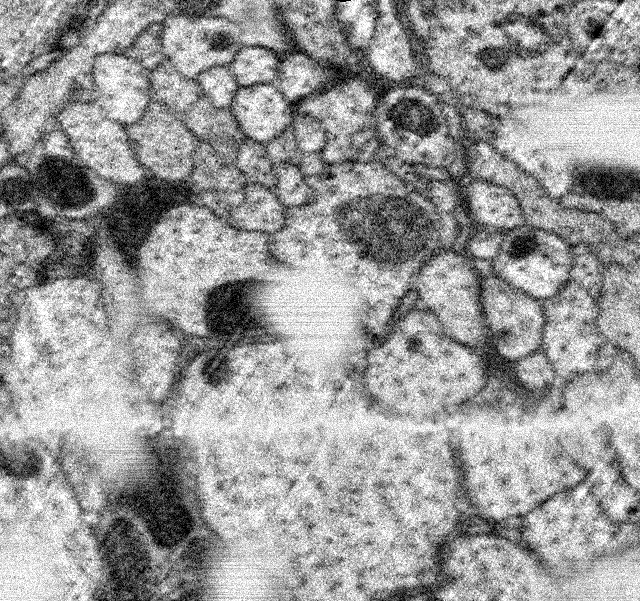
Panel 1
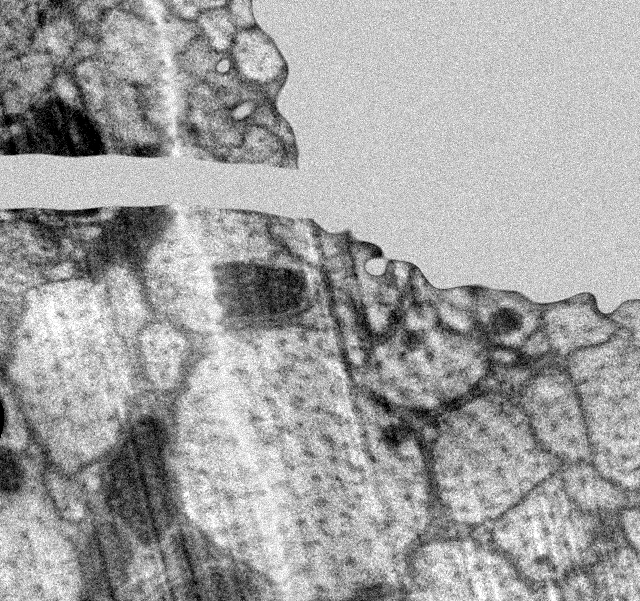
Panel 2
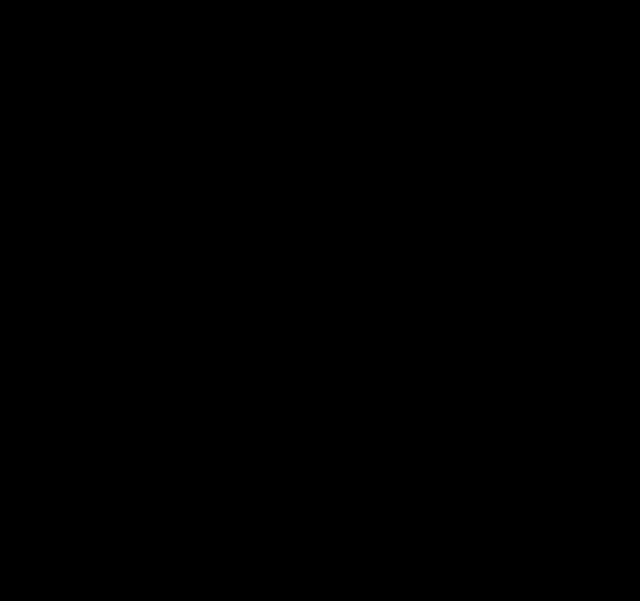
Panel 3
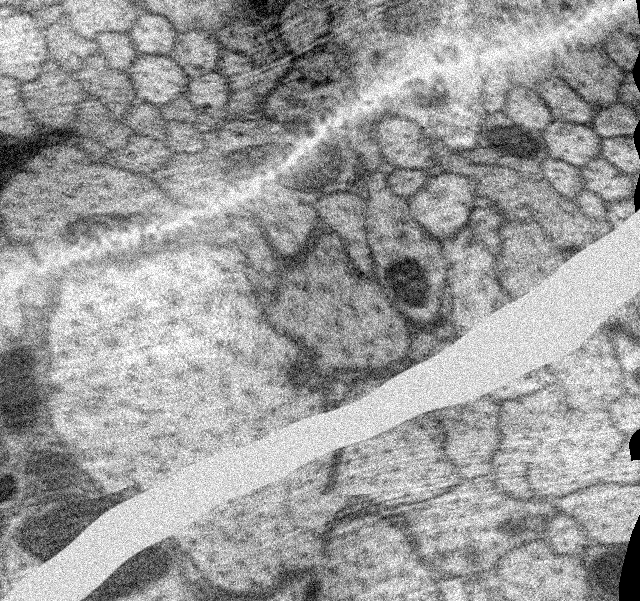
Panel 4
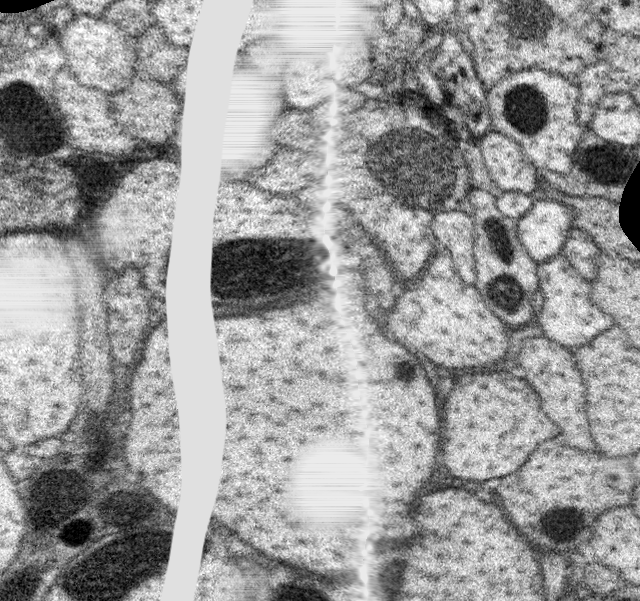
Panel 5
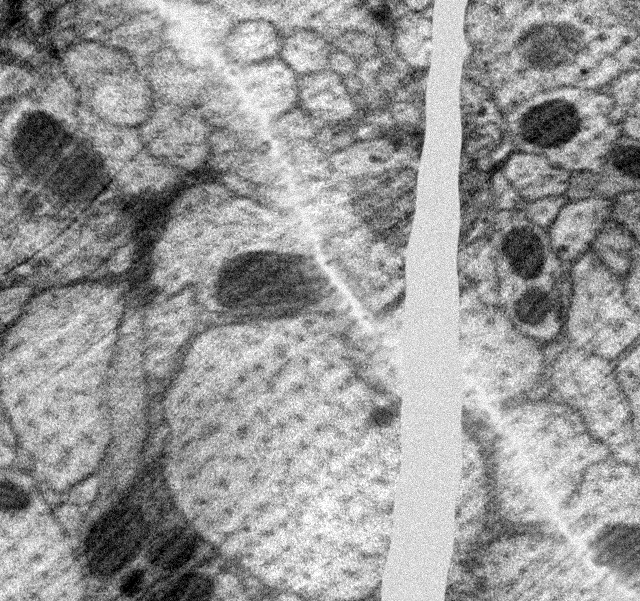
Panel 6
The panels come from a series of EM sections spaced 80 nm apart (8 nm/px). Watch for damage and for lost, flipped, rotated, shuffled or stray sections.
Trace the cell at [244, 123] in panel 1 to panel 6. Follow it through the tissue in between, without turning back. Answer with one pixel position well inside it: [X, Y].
[269, 86]

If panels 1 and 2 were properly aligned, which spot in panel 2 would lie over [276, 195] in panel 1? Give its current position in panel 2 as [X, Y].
[272, 134]

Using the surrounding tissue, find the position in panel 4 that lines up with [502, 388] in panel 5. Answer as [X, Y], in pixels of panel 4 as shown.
[415, 428]

